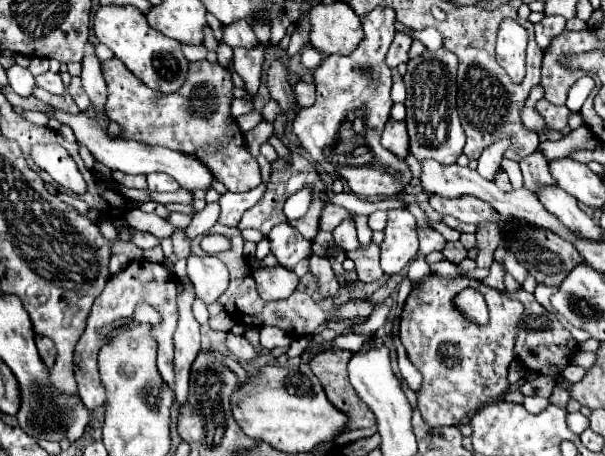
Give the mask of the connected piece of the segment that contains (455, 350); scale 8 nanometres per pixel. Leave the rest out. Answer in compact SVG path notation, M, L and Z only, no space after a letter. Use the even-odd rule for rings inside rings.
M431 273L423 281L413 283L401 313L401 343L409 361L423 373L423 389L417 395L417 403L429 427L459 425L463 417L471 417L483 405L507 393L507 369L515 359L513 341L519 317L523 317L523 303L473 279L449 279ZM467 287L485 297L491 315L487 325L471 323L457 311L455 297Z

